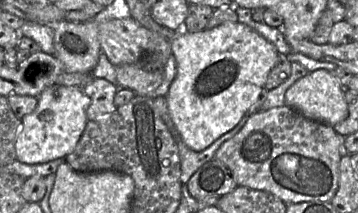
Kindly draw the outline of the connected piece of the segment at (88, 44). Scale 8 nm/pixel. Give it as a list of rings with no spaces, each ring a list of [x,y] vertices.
[[[63,20],[53,28],[53,55],[62,63],[64,71],[91,74],[102,52],[97,23]]]

